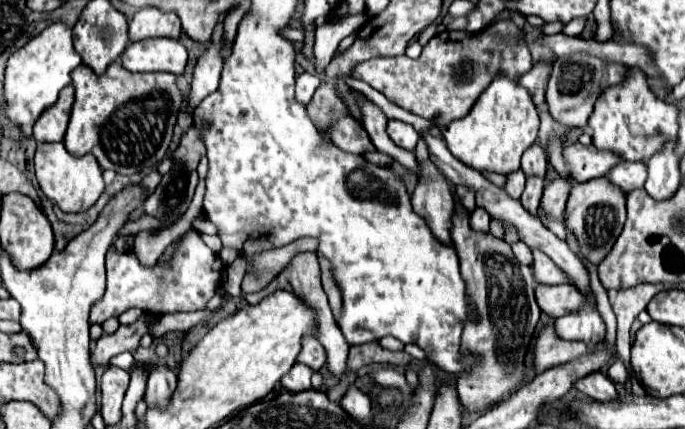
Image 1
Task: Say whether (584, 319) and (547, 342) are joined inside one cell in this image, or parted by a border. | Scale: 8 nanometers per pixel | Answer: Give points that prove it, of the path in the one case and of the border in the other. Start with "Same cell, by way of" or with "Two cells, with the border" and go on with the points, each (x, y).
Two cells, with the border (553, 321), (556, 335), (560, 339), (566, 341), (581, 341), (591, 348)

